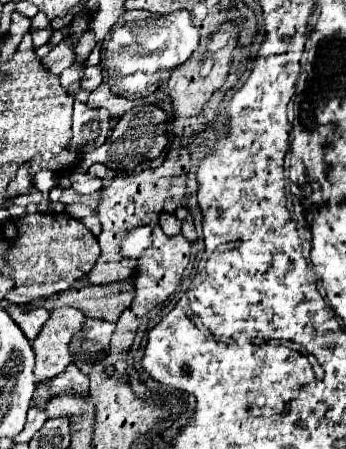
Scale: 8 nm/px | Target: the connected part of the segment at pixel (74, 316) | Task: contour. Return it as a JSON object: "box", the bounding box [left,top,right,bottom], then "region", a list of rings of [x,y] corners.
{"box":[32,307,84,385],"region":[[[74,307],[54,309],[50,313],[50,319],[44,323],[38,337],[32,341],[32,349],[36,353],[36,385],[56,377],[72,363],[68,345],[72,337],[82,329],[84,321],[84,313]]]}

